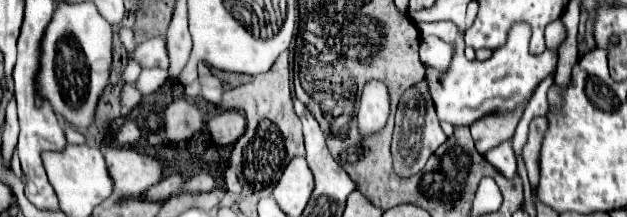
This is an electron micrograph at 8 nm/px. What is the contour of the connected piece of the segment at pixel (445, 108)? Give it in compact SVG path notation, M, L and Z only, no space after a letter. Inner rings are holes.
M430 22L418 24L420 34L434 34L440 40L454 46L454 58L446 72L434 70L432 66L426 68L426 84L428 92L432 96L436 114L440 120L446 120L450 124L472 124L478 118L500 110L508 112L516 104L524 102L534 88L556 70L558 56L556 52L542 52L538 56L528 52L528 40L530 40L530 26L526 22L516 22L510 28L510 36L502 48L498 48L490 60L486 62L470 62L464 56L464 32L454 22Z

